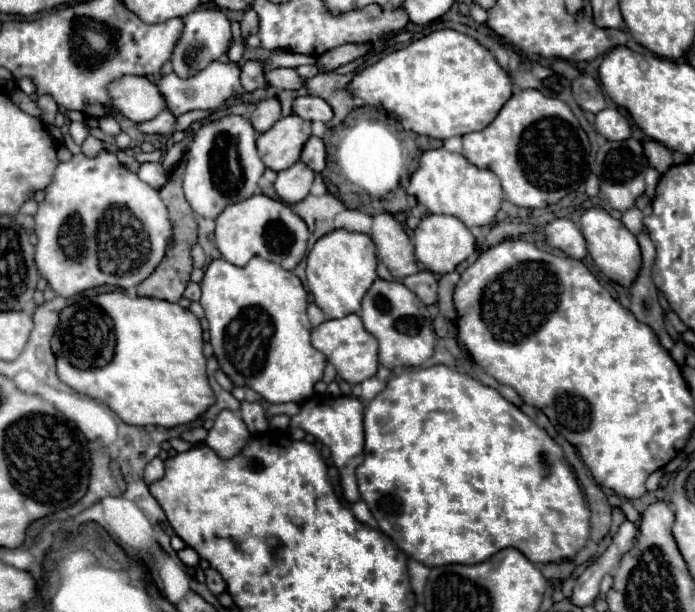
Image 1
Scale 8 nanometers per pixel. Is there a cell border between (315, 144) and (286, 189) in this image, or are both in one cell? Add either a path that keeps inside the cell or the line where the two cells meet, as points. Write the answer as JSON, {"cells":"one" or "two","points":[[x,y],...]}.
{"cells":"two","points":[[300,161],[304,162],[309,168],[311,168],[311,170],[314,173],[316,173],[316,175]]}

